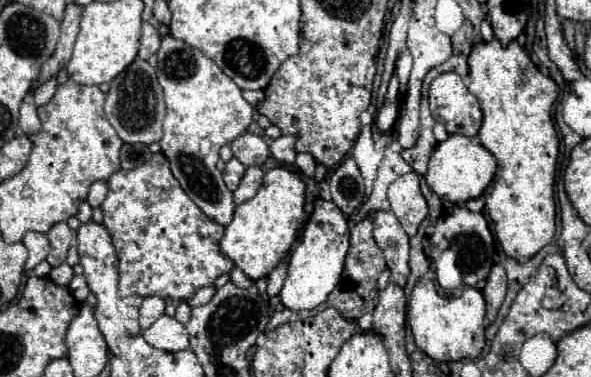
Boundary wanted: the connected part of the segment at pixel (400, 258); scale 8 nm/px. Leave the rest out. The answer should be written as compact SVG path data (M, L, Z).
M378 211L372 219L374 225L374 239L378 247L382 249L382 255L386 259L386 267L392 275L392 281L400 287L406 285L406 279L410 275L408 267L408 235L400 227L398 219L390 211Z

